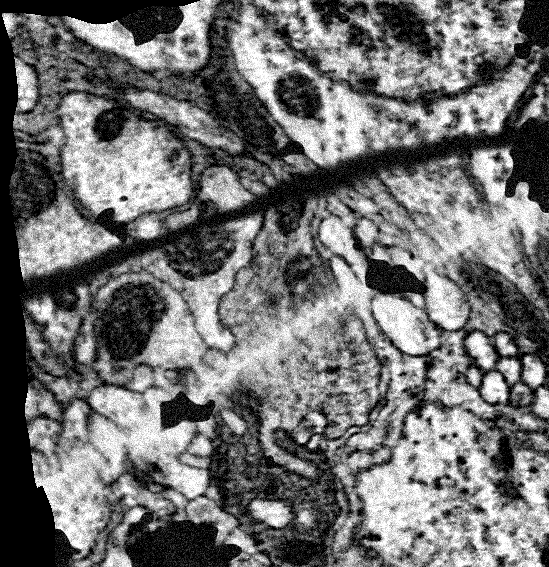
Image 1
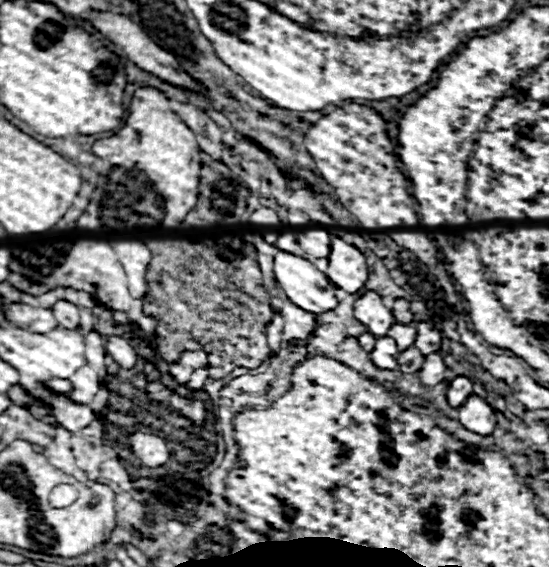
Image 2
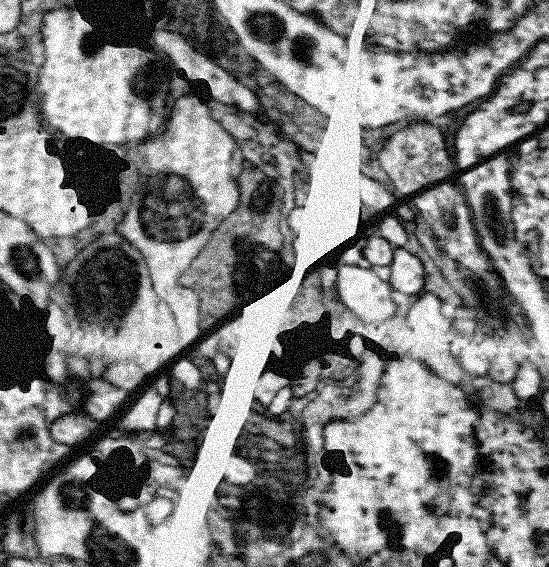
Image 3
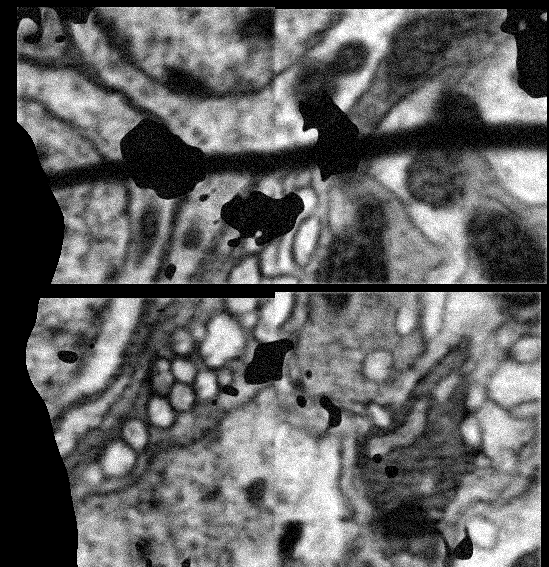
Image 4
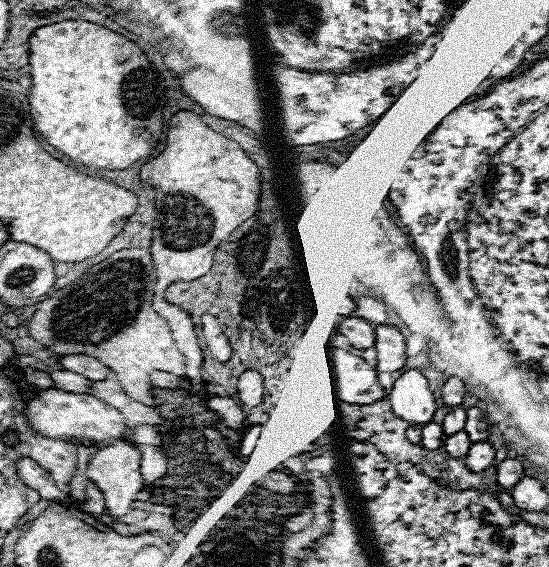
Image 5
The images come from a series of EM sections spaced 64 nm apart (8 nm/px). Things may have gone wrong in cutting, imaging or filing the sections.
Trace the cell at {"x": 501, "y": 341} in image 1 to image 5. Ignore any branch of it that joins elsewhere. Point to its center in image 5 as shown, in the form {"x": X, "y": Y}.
{"x": 453, "y": 392}

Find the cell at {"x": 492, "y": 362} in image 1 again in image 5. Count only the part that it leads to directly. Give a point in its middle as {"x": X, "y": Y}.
{"x": 410, "y": 397}

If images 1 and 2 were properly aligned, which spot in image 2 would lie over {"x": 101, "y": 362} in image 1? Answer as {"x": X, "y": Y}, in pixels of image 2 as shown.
{"x": 16, "y": 278}

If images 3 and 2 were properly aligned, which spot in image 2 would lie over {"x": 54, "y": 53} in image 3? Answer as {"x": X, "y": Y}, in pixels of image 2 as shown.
{"x": 11, "y": 41}

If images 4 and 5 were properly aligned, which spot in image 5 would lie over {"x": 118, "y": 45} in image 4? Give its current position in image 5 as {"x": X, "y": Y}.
{"x": 453, "y": 7}

